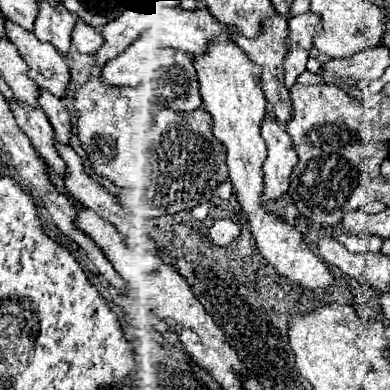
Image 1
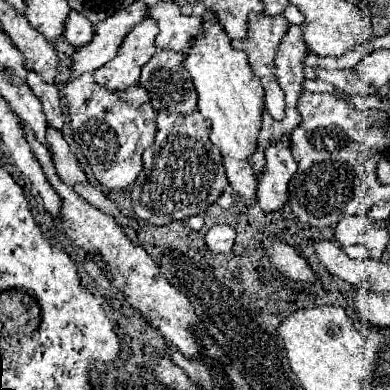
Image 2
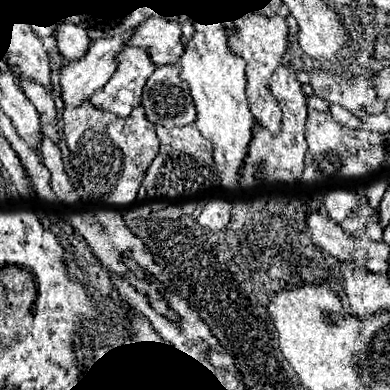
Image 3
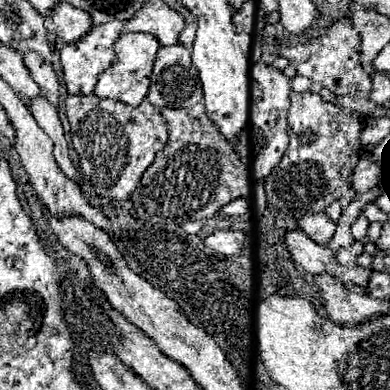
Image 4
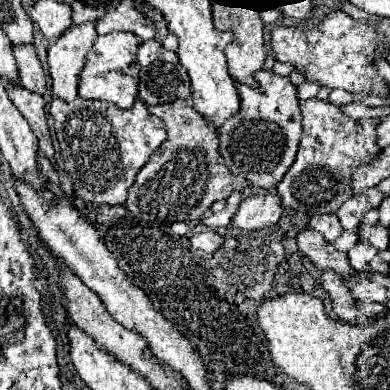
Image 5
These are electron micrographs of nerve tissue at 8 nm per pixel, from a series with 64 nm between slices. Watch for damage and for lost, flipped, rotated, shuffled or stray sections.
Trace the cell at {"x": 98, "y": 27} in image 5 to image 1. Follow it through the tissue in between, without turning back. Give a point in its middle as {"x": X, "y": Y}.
{"x": 192, "y": 30}

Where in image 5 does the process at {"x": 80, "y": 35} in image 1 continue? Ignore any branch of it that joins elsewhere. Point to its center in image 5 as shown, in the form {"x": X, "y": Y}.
{"x": 55, "y": 19}

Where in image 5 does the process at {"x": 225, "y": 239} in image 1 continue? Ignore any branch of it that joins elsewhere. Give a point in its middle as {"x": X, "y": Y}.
{"x": 209, "y": 242}

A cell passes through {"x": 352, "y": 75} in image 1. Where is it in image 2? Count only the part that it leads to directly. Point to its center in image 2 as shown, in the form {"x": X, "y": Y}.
{"x": 379, "y": 68}

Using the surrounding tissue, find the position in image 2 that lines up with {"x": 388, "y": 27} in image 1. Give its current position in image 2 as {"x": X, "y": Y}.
{"x": 388, "y": 33}

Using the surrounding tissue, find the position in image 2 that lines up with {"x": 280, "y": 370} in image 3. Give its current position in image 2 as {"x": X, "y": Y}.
{"x": 281, "y": 381}

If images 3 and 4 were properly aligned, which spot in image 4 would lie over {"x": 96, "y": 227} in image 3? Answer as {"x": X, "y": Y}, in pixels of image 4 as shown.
{"x": 104, "y": 249}

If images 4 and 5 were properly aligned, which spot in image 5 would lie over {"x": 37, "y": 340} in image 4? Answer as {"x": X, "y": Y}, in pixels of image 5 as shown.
{"x": 30, "y": 339}

